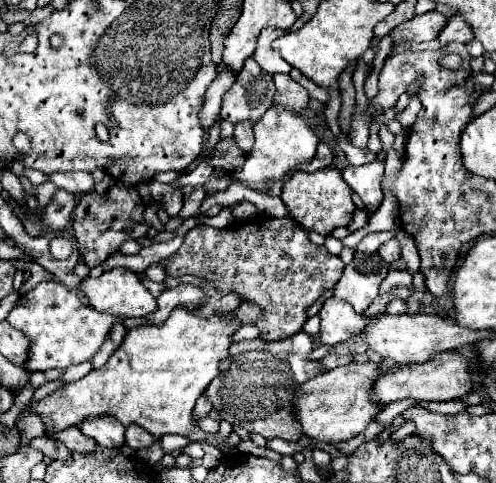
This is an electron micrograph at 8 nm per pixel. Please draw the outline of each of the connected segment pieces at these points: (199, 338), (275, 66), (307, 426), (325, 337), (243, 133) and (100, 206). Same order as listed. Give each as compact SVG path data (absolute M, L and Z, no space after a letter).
M175 308L171 316L161 326L139 326L127 332L119 350L111 356L111 360L99 368L91 370L85 378L77 382L69 382L57 392L45 396L41 402L33 404L35 414L45 414L53 420L55 432L65 430L69 426L77 426L83 418L89 416L115 416L123 426L139 424L155 438L163 438L165 434L179 434L185 438L205 438L211 446L217 446L217 434L207 434L199 430L193 422L193 406L197 398L205 392L209 382L221 374L221 360L229 358L229 346L233 344L233 334L241 328L241 320L235 318L233 312L219 312L211 318L201 318L191 308Z
M265 28L259 36L257 42L257 50L253 54L253 58L259 62L259 66L267 72L267 74L277 74L277 72L291 72L291 64L287 64L279 52L275 52L271 48L271 42L279 36L287 34L287 30L279 30L279 28Z
M353 362L341 368L329 370L323 376L315 376L307 380L307 384L303 384L303 388L299 388L299 392L295 394L297 418L303 426L303 434L309 438L317 438L333 444L359 436L367 428L367 424L371 424L379 416L379 412L385 408L383 404L371 398L375 380L385 372L387 370L375 362L365 362L365 364Z
M339 298L325 300L319 318L321 318L319 344L341 344L345 340L351 340L367 324L365 316L357 314L351 308L351 304Z
M239 122L235 124L235 140L243 152L251 152L253 148L253 122Z
M113 186L105 194L97 194L97 192L83 194L71 214L71 226L75 230L75 238L83 262L89 268L93 268L99 262L107 260L113 252L117 252L125 240L143 238L149 230L149 224L143 218L143 210L145 210L145 202L141 200L139 192L131 186Z

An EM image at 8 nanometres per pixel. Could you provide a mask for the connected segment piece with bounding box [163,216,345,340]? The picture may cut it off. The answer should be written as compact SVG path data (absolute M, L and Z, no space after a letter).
M289 216L287 218L261 218L261 226L257 222L247 222L245 226L235 228L211 228L211 226L195 226L185 236L183 246L167 260L163 260L165 272L169 276L185 276L193 274L205 280L213 280L217 290L221 294L235 292L243 300L255 302L261 306L263 316L257 322L257 328L261 330L261 338L265 340L283 340L293 336L295 332L301 332L307 316L305 310L319 298L321 292L333 288L343 274L345 264L339 256L331 256L325 246L311 244L307 238L307 232L297 226Z

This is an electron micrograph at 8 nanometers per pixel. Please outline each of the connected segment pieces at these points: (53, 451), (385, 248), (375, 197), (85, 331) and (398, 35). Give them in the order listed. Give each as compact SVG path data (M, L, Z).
M47 436L33 438L33 440L29 442L29 446L41 450L41 452L43 452L47 458L51 458L51 460L69 460L69 456L71 456L71 452L65 448L63 442L51 440L51 438L47 438Z
M393 238L393 240L389 240L389 242L385 242L381 248L379 248L379 256L387 262L387 264L393 264L393 262L397 262L399 260L399 244L397 244L397 240Z
M379 158L363 166L347 166L343 170L343 178L351 190L359 194L369 212L381 204L383 196L379 196L379 182L383 178L383 162Z
M37 284L25 294L25 298L19 298L17 306L9 312L7 322L31 340L23 368L27 372L45 372L49 368L67 368L91 360L107 340L111 328L115 324L123 324L125 318L97 312L63 284Z
M433 10L433 12L427 12L423 16L415 16L415 18L403 22L403 24L399 24L393 30L395 32L393 40L395 42L405 42L405 40L427 42L427 40L437 38L447 22L449 22L449 16Z

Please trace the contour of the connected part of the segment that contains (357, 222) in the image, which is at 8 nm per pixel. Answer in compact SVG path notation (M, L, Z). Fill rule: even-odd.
M355 210L355 216L353 216L353 220L347 228L349 228L349 232L355 232L355 230L361 230L363 226L367 226L367 222L369 222L367 212L365 210Z

